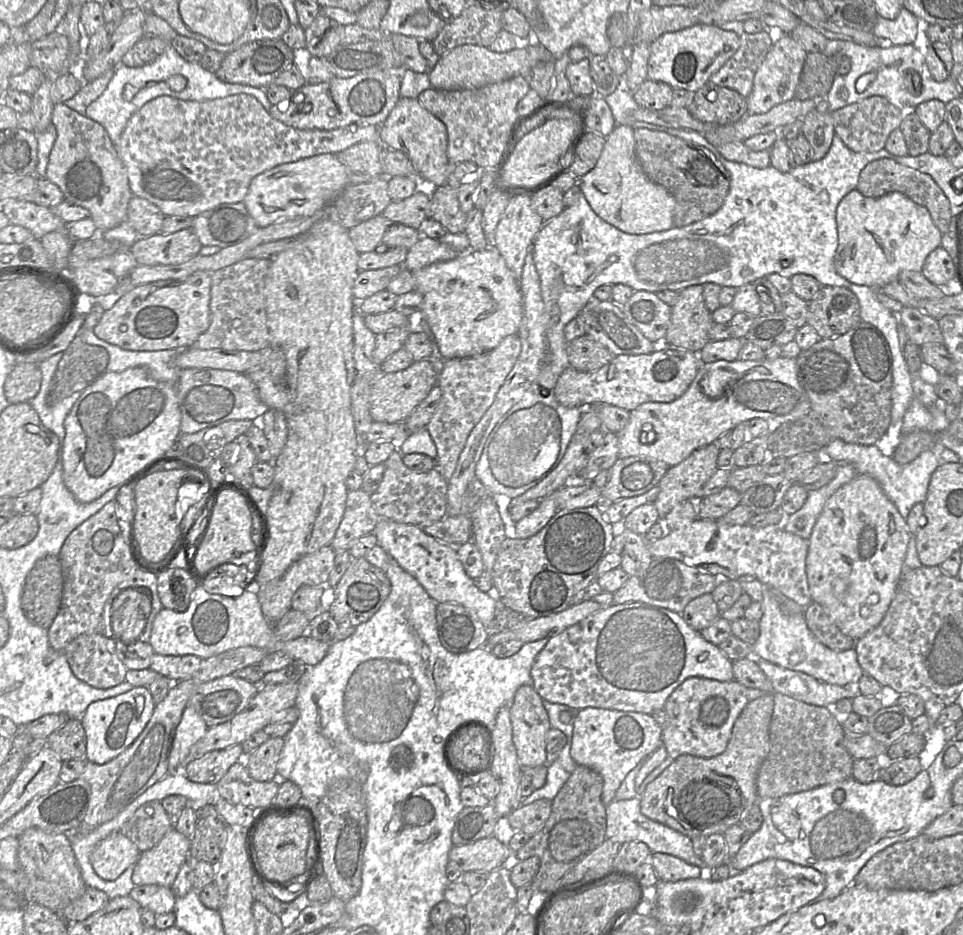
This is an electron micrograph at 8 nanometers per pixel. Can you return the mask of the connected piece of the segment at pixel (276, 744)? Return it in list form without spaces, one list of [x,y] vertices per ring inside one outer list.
[[[270,737],[249,755],[243,762],[249,775],[256,781],[271,781],[277,774],[277,762],[284,745],[281,737]]]

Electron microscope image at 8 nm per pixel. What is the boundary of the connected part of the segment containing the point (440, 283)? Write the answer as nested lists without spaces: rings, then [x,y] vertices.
[[[494,246],[469,250],[453,260],[436,262],[411,272],[416,280],[415,291],[423,297],[420,315],[413,321],[421,319],[425,323],[426,331],[438,346],[443,360],[482,354],[497,347],[505,337],[517,334],[523,317],[519,281]]]

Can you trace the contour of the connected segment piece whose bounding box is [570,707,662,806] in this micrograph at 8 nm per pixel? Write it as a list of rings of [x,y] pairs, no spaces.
[[[589,707],[579,710],[574,720],[570,756],[577,765],[591,768],[602,776],[602,801],[607,806],[614,800],[616,791],[627,774],[639,762],[647,759],[659,746],[662,746],[662,729],[651,715]]]

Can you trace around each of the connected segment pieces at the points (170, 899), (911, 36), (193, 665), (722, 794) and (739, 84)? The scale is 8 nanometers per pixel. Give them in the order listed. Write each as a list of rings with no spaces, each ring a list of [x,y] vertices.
[[[159,885],[135,886],[130,894],[142,909],[148,909],[157,914],[173,912],[176,897],[171,888]]]
[[[902,7],[895,19],[879,15],[873,34],[882,42],[891,45],[913,44],[917,37],[920,19],[911,11]]]
[[[154,653],[150,668],[174,683],[191,677],[199,669],[201,661],[202,659],[194,655],[172,656]]]
[[[765,693],[754,701],[750,701],[742,710],[738,718],[736,719],[730,740],[728,742],[726,750],[720,755],[712,758],[701,758],[692,755],[680,755],[651,783],[647,785],[643,794],[640,796],[640,811],[647,818],[659,822],[665,826],[668,826],[685,836],[692,838],[696,836],[710,836],[712,834],[723,834],[729,827],[738,824],[742,819],[746,811],[758,801],[756,791],[756,775],[758,769],[769,752],[769,728],[774,708],[774,699],[772,693]]]
[[[768,31],[745,32],[740,36],[736,53],[714,74],[709,82],[737,91],[743,97],[750,95],[757,69],[765,60],[773,40]]]

